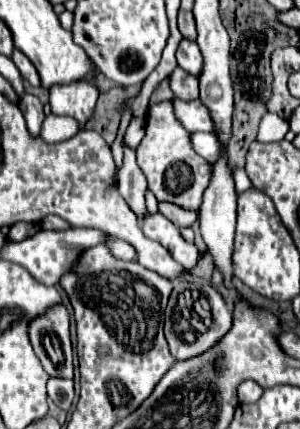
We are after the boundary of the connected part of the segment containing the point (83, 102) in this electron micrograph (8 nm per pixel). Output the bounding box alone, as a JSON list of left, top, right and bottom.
[50,82,98,126]

